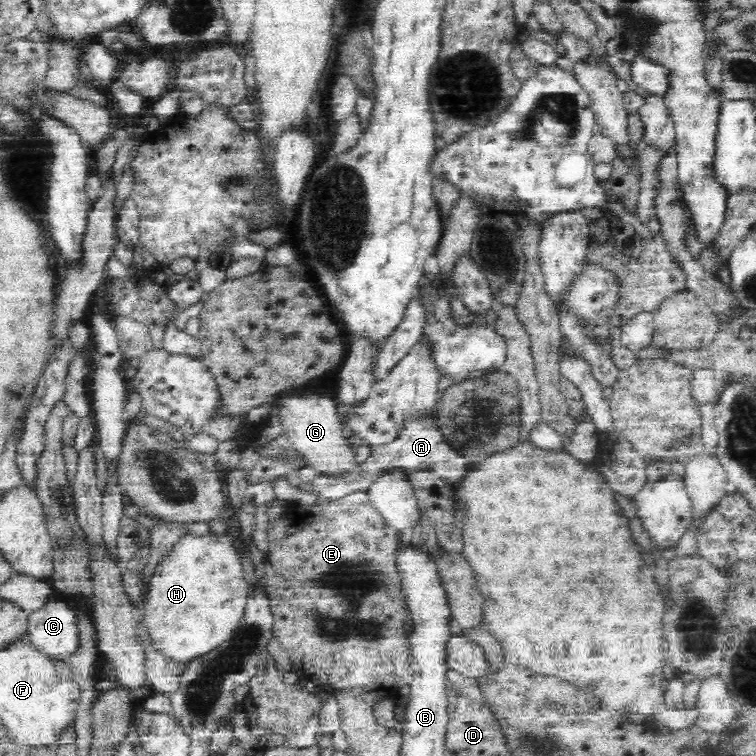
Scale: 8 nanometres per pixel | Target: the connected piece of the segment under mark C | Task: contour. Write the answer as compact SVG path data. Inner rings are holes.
M55 596L27 615L30 646L51 659L66 661L77 647L77 624L68 601Z

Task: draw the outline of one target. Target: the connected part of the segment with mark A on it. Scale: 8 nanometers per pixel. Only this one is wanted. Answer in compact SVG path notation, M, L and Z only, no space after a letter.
M435 418L424 423L413 423L407 427L407 432L403 433L396 442L388 446L374 447L372 455L365 462L352 467L348 472L337 475L320 474L313 482L313 492L315 500L338 500L348 494L368 491L370 486L376 482L385 472L400 469L431 470L439 474L441 479L449 486L454 487L462 482L464 476L468 474L469 458L464 458L452 450L438 430Z

